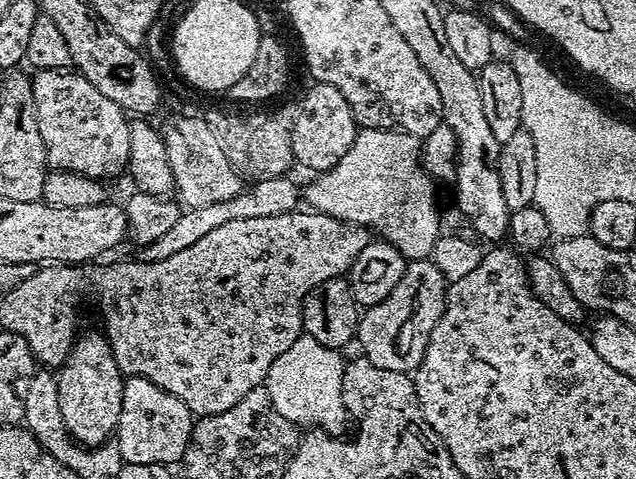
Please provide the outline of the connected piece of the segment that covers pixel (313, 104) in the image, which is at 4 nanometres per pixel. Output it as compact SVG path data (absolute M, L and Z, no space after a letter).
M317 83L311 86L292 109L290 155L295 166L311 169L311 174L317 175L333 167L346 154L354 141L356 126L346 101L335 89Z

